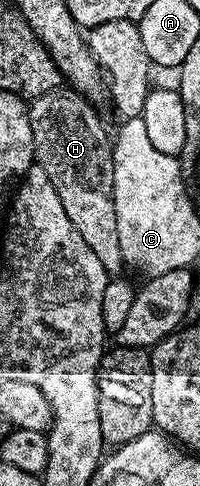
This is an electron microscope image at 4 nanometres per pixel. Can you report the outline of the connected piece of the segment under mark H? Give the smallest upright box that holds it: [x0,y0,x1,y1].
[29,86,124,274]

